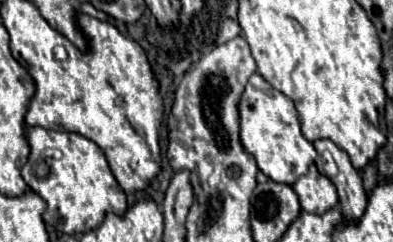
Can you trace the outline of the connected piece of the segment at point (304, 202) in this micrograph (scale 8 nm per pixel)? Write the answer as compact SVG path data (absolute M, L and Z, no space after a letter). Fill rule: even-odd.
M309 165L309 173L299 177L291 187L299 195L301 209L307 213L325 213L325 209L333 209L339 203L335 185L315 165Z

